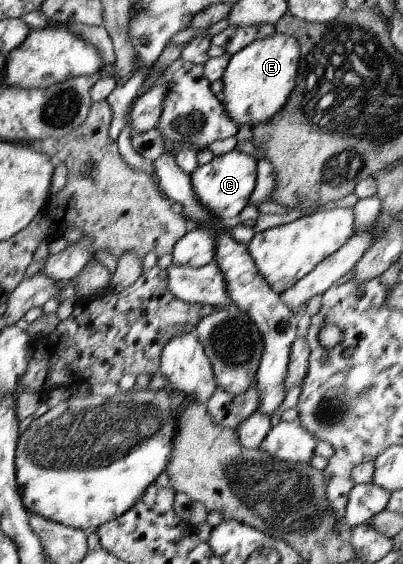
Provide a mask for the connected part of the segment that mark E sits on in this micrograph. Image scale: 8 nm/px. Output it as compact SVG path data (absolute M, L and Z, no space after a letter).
M273 32L230 56L220 79L223 90L219 93L219 98L225 113L238 127L242 124L251 127L255 123L267 121L281 110L295 84L299 54L295 38Z

